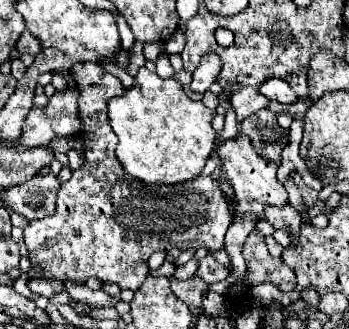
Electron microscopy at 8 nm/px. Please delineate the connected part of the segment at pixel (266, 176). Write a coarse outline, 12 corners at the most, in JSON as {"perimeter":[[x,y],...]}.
{"perimeter":[[249,137],[217,145],[237,213],[283,207],[275,163]]}

